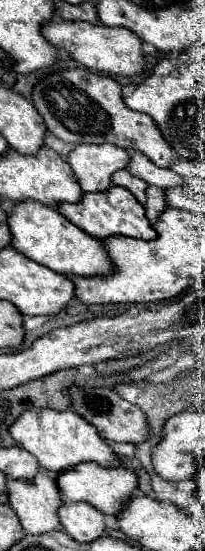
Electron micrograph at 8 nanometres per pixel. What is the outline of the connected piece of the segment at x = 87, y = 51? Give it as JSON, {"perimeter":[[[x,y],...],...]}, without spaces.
{"perimeter":[[[52,21],[42,27],[42,35],[46,41],[58,49],[64,49],[92,71],[100,71],[106,75],[122,75],[122,77],[136,77],[144,71],[146,61],[142,53],[142,39],[122,27],[104,27],[104,25],[90,25],[88,21]]]}

